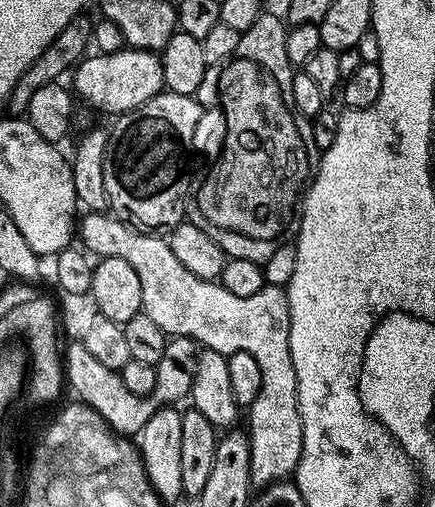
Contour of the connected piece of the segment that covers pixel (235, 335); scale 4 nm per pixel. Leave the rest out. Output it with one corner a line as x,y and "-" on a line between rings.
86,211
79,220
79,244
84,251
92,254
97,258
106,256
114,256
115,258
123,258
123,262
128,264
135,270
135,274
139,274
139,286
143,286
143,302
141,303
143,311
147,314
147,318
152,318
159,330
163,330
166,337
172,338
175,336
189,336
196,340
202,349
211,352
246,352
255,357
255,362
259,362
259,370
263,370
263,387
259,389
259,398
255,398
255,402
247,405
249,412
249,428
247,427
247,435
249,437
249,445
251,446
251,478
254,485
268,486
276,484
279,480
292,477
297,470
297,463
301,457
303,450
303,422
301,421
301,411
299,410
299,382
295,378
295,362
291,362
291,346
289,345
289,293
281,286
266,286
263,290
259,290
259,294
251,294
247,298
239,298
239,294
231,294
231,290
227,290
216,279
204,280
203,277
197,277
191,270
187,270
182,262
175,256
174,251
169,248
168,239
164,235
154,234
149,230
134,228
132,224
125,223
124,220
117,219
112,214
105,212

